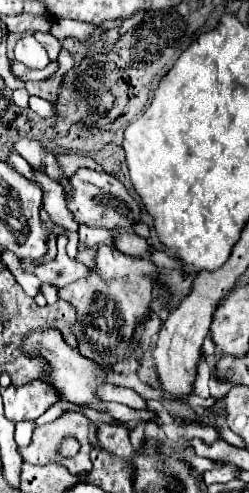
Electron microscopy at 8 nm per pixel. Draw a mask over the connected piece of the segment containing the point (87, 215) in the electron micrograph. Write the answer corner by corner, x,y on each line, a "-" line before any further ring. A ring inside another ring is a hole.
80,169
70,181
74,185
74,195
68,201
68,207
74,213
74,217
78,219
78,223
86,223
86,225
92,225
92,227
104,227
104,229
110,229
110,231
114,227
122,227
122,229
130,231
132,225
136,221
140,221
138,201
134,201
130,197
126,187
116,177
112,177
104,171

